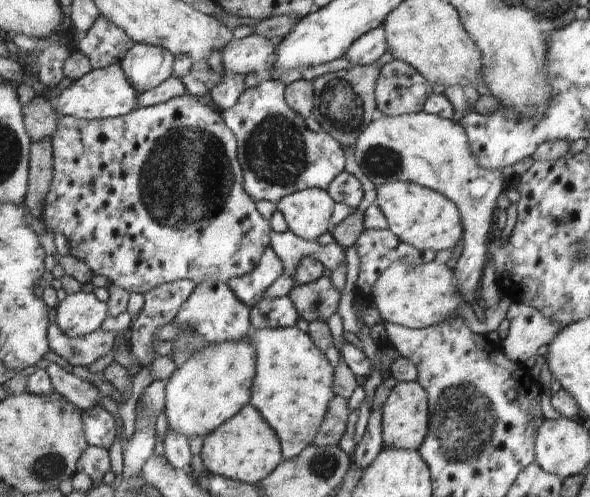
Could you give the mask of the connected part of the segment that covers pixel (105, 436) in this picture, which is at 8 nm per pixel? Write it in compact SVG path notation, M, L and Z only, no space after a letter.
M100 405L86 411L84 416L86 437L90 444L111 450L119 436L120 419Z

